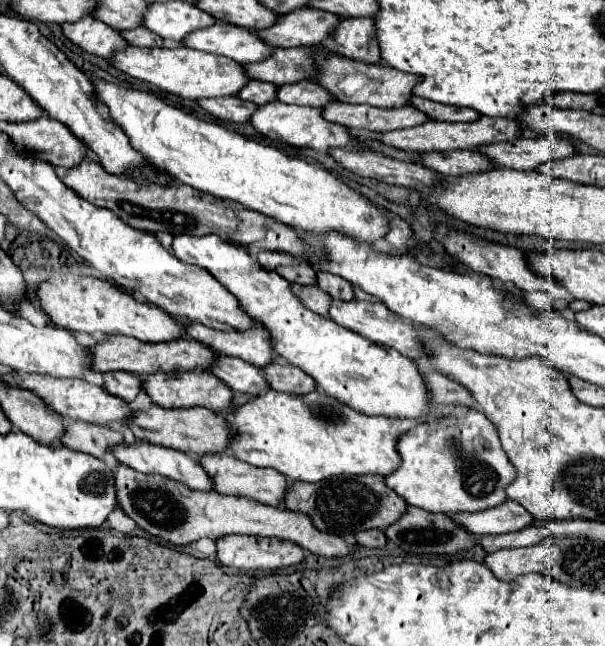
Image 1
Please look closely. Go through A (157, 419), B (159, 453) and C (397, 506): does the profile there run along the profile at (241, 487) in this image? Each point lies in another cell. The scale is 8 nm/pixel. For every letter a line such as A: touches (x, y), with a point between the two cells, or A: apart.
A: touches (210, 453)
B: touches (205, 471)
C: touches (284, 492)

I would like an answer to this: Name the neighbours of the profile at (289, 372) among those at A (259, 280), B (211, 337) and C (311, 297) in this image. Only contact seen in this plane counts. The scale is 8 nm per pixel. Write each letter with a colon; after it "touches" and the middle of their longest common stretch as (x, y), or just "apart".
A: touches (301, 370)
B: touches (269, 363)
C: apart

